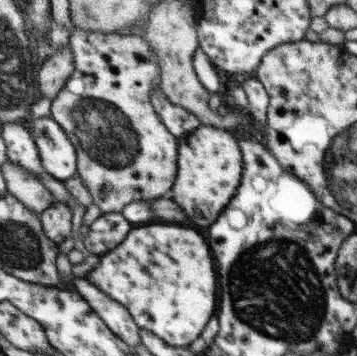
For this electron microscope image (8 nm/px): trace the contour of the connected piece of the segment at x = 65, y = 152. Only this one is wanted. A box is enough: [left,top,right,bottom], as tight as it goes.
[31,116,78,181]

